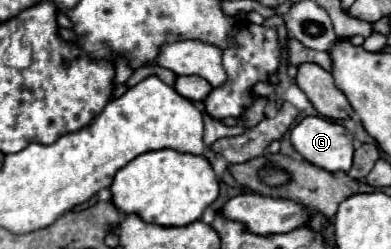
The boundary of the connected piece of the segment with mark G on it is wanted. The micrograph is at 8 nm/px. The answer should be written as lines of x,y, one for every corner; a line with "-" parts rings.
311,116
291,130
293,148
313,166
327,172
349,172
353,160
353,136
337,122

